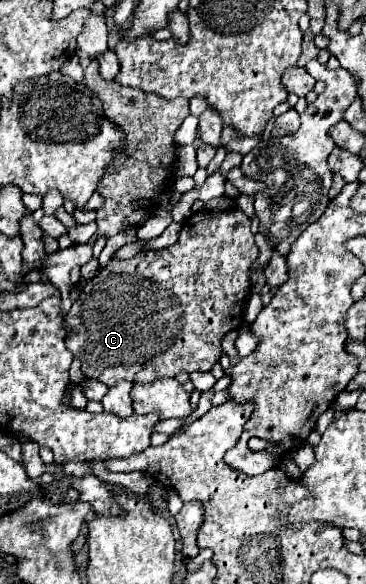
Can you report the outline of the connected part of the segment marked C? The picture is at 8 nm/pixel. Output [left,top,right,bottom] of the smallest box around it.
[65,209,259,387]

